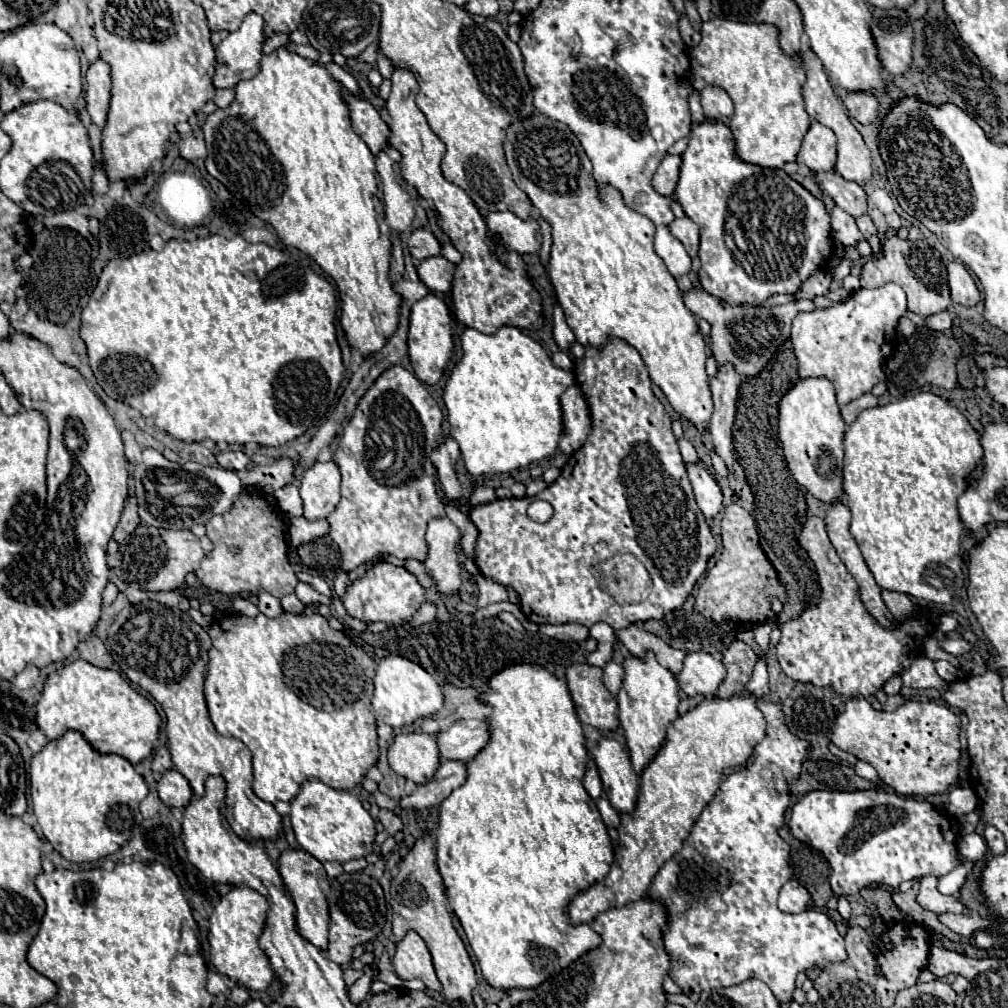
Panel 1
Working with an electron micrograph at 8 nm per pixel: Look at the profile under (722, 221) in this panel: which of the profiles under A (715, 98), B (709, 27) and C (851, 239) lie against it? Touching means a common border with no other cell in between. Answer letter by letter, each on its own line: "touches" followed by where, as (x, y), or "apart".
A: touches (717, 122)
B: touches (746, 161)
C: touches (830, 227)

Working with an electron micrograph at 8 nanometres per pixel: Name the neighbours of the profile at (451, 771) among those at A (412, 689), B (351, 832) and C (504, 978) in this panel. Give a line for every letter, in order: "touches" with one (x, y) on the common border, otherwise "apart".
A: apart
B: apart
C: touches (456, 787)

